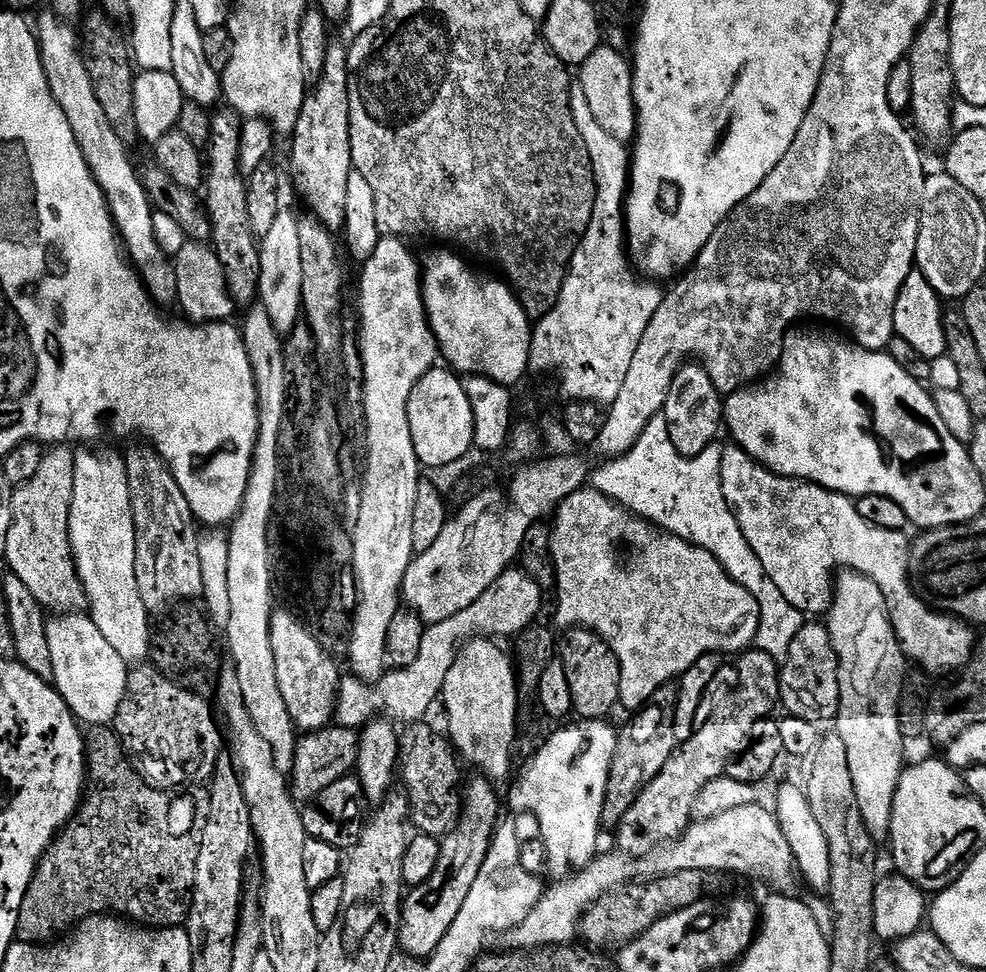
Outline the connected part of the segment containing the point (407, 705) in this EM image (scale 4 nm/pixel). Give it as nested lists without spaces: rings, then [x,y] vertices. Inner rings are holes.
[[[520,566],[507,568],[486,590],[485,594],[466,609],[446,618],[443,622],[427,625],[422,636],[421,649],[417,661],[411,666],[387,671],[376,681],[361,679],[355,674],[343,675],[336,702],[335,723],[339,727],[360,729],[372,719],[384,715],[393,721],[409,724],[421,721],[423,716],[441,697],[457,651],[472,639],[519,637],[533,627],[536,615],[544,604],[541,581]]]

